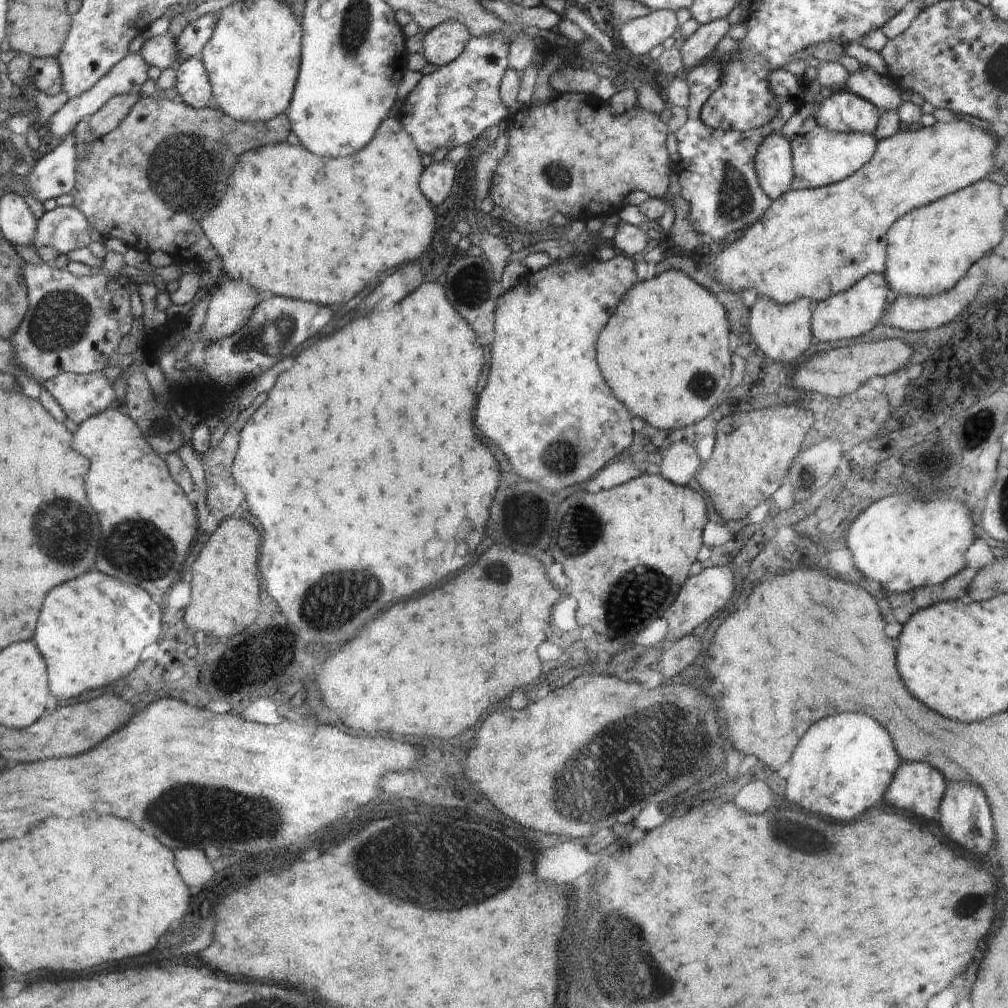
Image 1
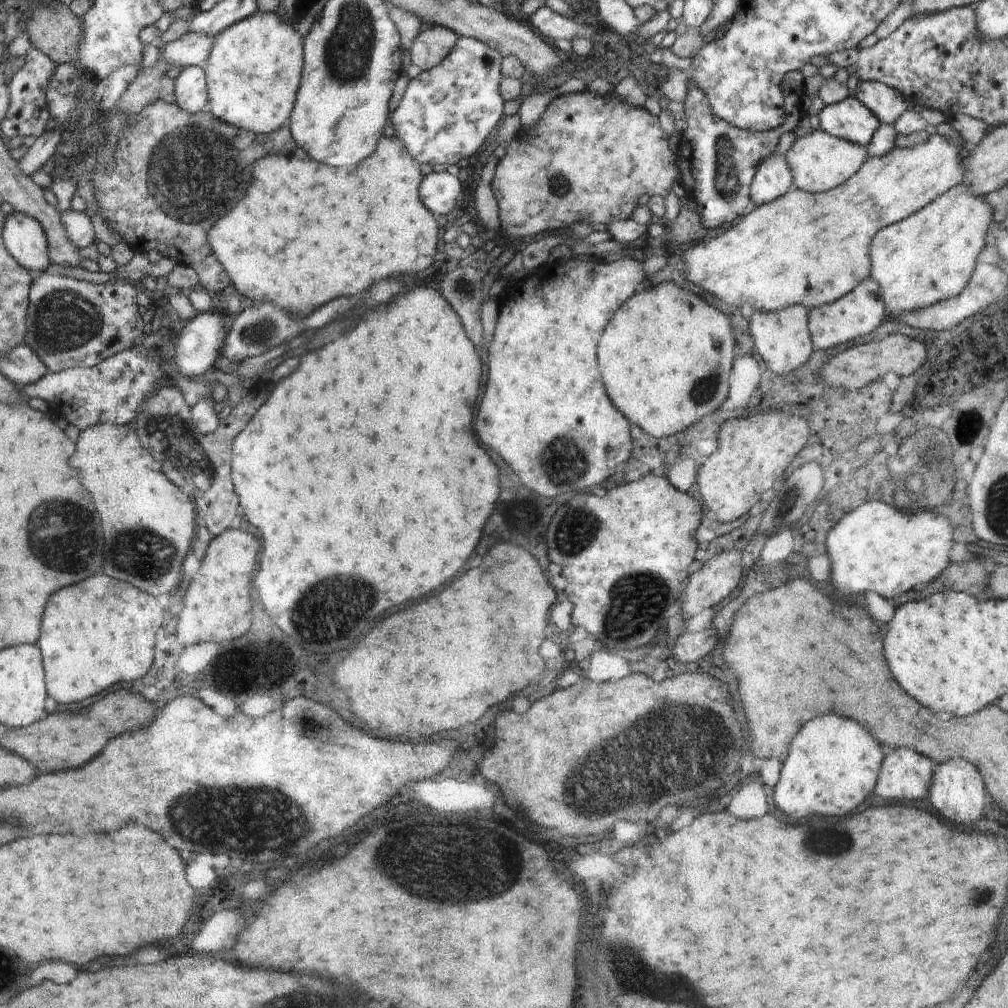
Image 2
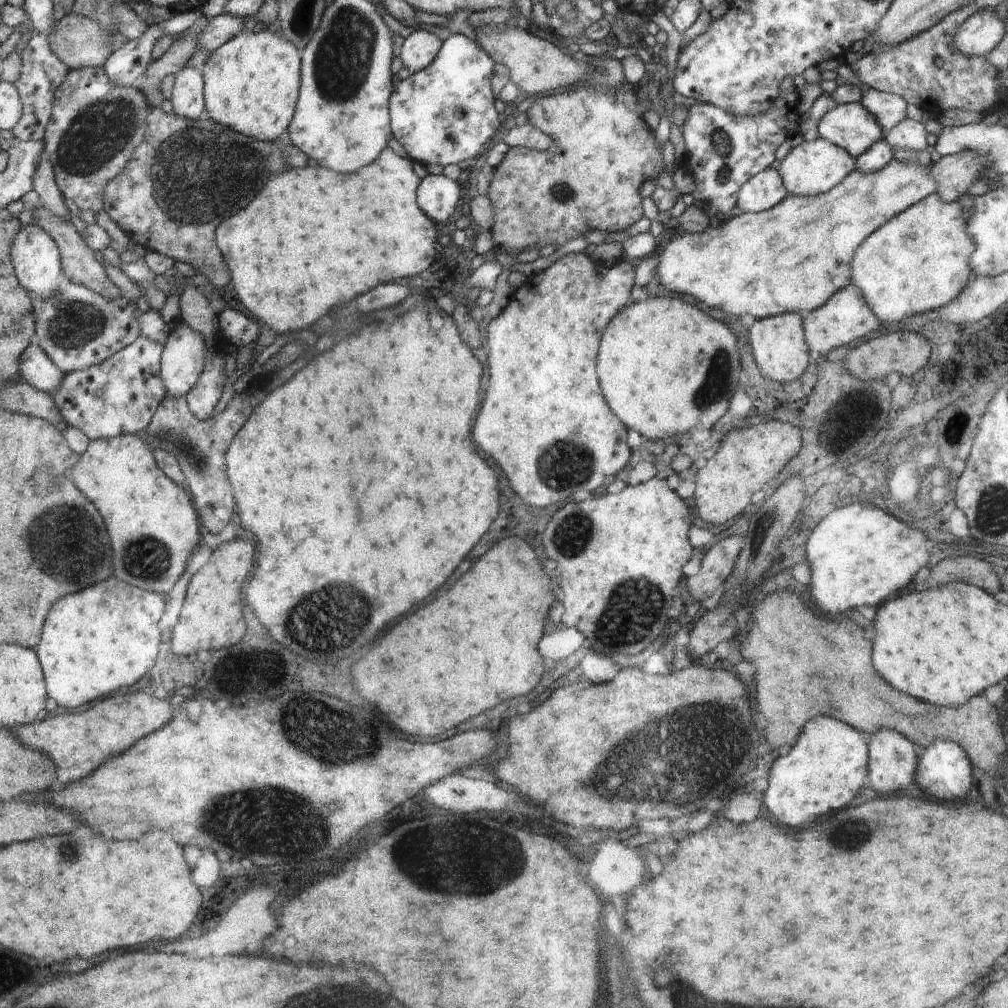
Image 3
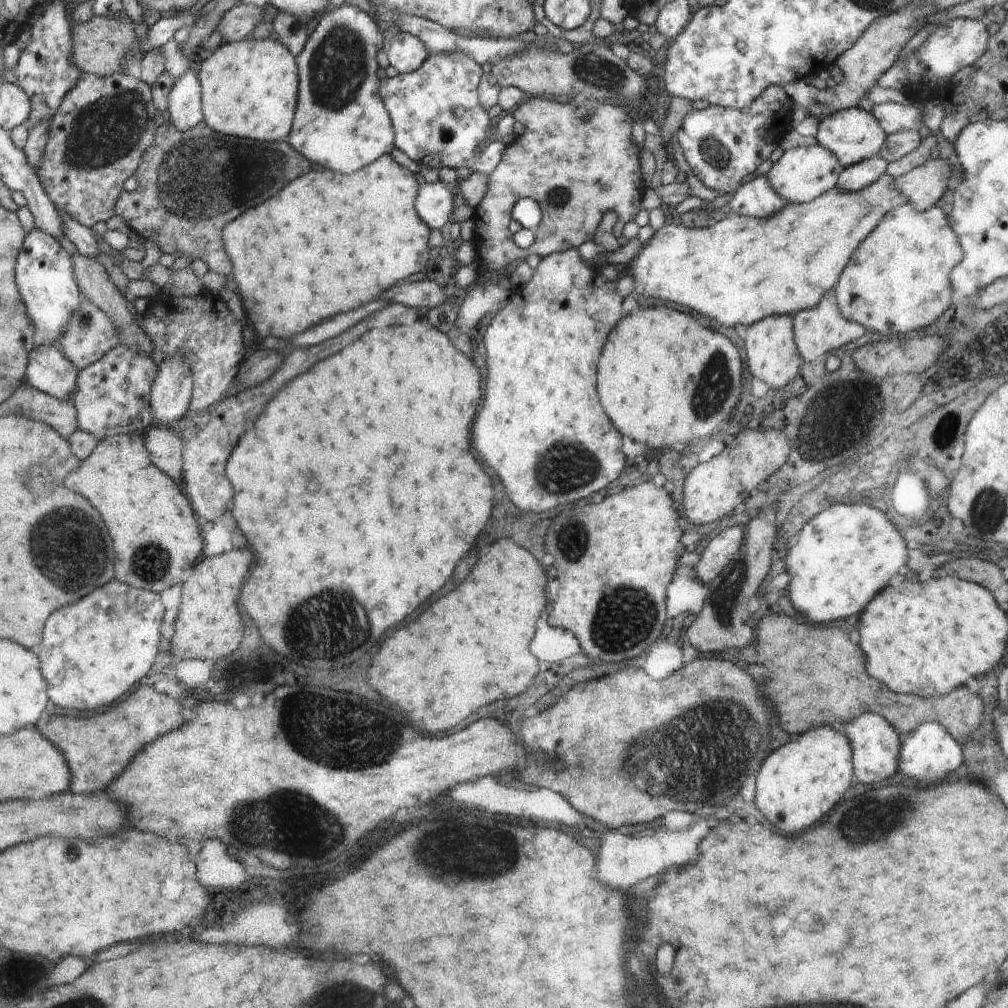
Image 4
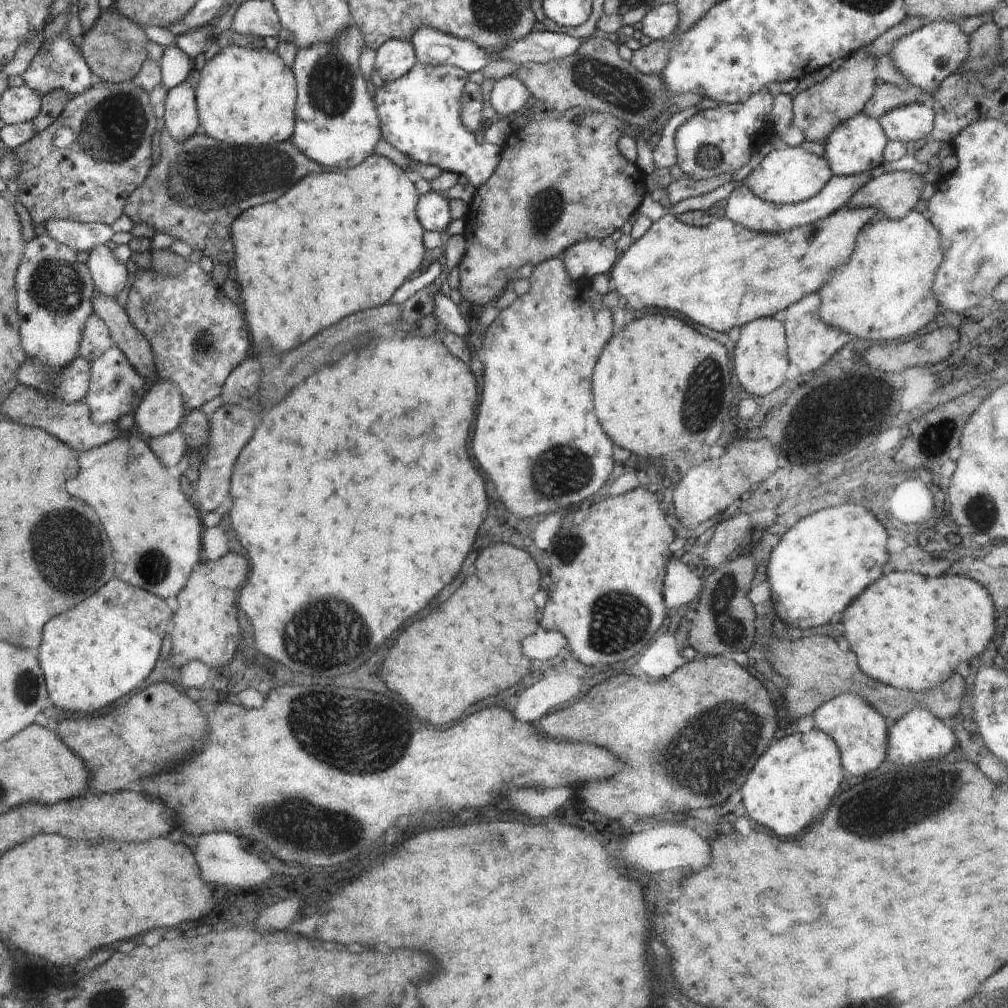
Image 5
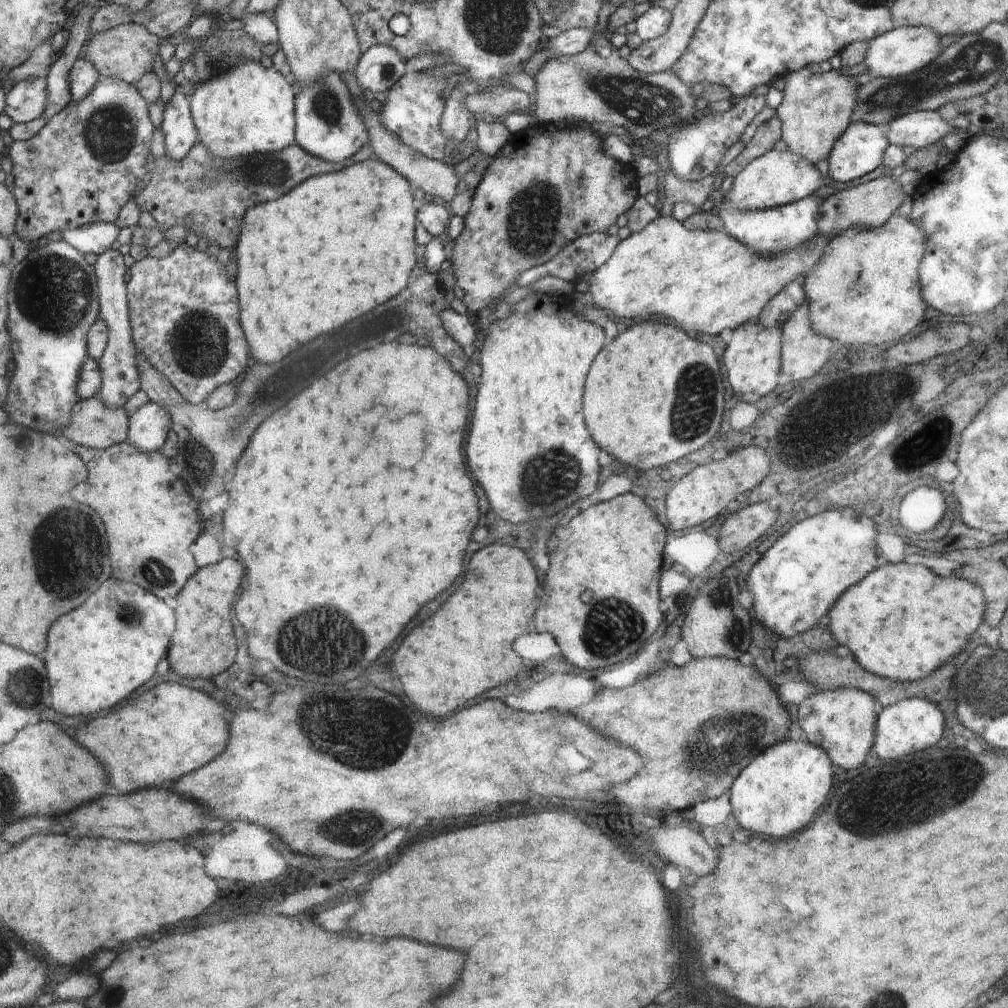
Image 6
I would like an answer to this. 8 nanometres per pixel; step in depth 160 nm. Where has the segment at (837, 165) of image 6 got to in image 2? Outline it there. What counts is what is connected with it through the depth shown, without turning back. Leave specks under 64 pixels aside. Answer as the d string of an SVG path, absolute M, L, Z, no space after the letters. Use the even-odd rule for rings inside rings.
M856 97L829 104L817 114L820 128L834 138L866 146L881 122Z

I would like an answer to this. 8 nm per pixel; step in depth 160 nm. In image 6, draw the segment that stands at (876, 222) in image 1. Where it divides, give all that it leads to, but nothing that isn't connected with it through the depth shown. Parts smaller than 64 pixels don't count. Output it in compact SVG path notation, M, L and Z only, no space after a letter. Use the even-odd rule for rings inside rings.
M659 215L640 232L632 233L617 244L612 256L586 279L593 304L607 310L610 317L650 318L664 316L678 320L684 330L698 330L706 334L719 335L724 328L734 330L744 323L754 322L765 304L776 296L788 283L805 276L820 262L826 245L832 240L828 235L814 235L806 245L787 250L775 257L764 256L749 249L743 242L730 237L724 231L685 227L672 215Z

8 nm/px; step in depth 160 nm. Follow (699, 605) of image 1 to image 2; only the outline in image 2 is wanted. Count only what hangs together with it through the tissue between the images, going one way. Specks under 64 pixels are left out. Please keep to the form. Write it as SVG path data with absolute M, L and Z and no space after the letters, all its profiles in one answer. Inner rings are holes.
M723 552L712 556L706 562L703 561L703 567L696 573L689 575L688 585L682 602L682 614L685 620L690 620L696 614L700 614L703 609L715 607L721 600L727 596L735 595L743 583L744 563L741 552Z

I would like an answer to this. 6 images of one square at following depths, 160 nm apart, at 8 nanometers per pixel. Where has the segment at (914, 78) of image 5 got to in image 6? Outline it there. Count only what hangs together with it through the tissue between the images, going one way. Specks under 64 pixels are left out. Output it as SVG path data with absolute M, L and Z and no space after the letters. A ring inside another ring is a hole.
M895 27L869 42L863 59L869 74L878 77L907 77L927 67L939 58L944 48L940 46L940 36L928 27Z

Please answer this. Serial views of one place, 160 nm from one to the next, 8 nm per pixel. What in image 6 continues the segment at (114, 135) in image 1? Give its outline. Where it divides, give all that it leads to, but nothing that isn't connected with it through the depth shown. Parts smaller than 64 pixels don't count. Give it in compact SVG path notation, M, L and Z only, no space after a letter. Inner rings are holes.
M200 143L191 149L191 153L182 162L180 159L173 159L170 155L159 159L154 158L152 170L148 170L151 177L133 200L140 212L150 212L157 222L157 227L163 233L172 227L184 227L189 232L194 232L199 238L206 238L210 244L218 244L221 248L230 251L230 248L236 246L238 242L238 226L241 226L242 214L246 214L248 206L262 204L266 200L276 200L282 194L290 192L302 180L342 169L342 164L318 158L298 145L287 146L286 150L276 153L258 153L252 157L223 159L213 155Z

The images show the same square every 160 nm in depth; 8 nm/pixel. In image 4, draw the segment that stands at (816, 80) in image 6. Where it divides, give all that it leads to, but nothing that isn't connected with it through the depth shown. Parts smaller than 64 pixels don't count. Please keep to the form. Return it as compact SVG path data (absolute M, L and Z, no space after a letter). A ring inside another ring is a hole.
M908 4L903 9L878 17L860 35L860 38L836 60L841 68L844 79L835 88L817 89L813 85L806 84L802 79L790 81L783 85L785 93L793 100L807 109L808 114L819 118L838 112L840 109L858 107L859 100L866 97L865 94L876 85L876 79L885 73L897 60L900 50L908 44L908 41L916 32L924 28L925 21L934 13L932 5Z

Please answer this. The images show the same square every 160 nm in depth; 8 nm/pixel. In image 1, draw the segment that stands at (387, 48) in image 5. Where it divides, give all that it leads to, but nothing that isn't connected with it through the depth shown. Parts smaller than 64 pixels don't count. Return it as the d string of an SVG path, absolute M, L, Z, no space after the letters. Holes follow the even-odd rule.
M444 21L425 34L422 40L424 58L436 66L447 65L460 56L465 44L471 38L471 32L465 24Z

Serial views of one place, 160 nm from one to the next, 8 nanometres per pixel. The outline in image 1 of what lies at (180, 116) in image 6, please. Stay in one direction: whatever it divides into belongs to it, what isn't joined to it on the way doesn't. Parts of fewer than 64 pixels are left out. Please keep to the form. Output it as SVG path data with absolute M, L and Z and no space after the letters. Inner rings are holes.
M199 56L176 64L176 90L183 103L193 109L202 108L212 100L213 88L210 88L210 74L206 71Z

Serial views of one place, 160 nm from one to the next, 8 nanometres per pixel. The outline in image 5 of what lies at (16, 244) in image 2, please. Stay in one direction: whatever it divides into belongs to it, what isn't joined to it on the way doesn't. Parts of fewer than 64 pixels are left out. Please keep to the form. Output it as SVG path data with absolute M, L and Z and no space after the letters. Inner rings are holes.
M48 235L35 237L26 243L22 264L19 265L16 278L16 290L20 290L20 318L24 318L24 326L20 326L20 340L24 342L27 356L41 362L45 368L45 376L70 364L77 356L80 339L86 322L92 314L92 298L94 283L90 278L88 267L76 260L76 254L64 243L56 242Z

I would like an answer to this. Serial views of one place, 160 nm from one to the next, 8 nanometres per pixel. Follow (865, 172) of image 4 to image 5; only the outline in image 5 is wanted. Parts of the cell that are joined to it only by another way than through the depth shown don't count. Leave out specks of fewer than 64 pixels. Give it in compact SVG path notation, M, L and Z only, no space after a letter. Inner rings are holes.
M858 173L850 176L833 175L824 185L824 188L815 194L811 199L794 204L774 204L757 197L748 190L746 184L732 190L726 199L725 217L732 222L744 225L753 231L763 233L779 233L798 228L824 218L826 215L836 212L839 208L848 206L850 199L858 192L871 178L871 173Z

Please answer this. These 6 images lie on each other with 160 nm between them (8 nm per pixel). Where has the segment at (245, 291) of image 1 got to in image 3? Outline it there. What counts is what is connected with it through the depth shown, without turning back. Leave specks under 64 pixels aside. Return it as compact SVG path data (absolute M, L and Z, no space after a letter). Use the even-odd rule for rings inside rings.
M179 322L170 329L163 346L161 377L168 394L185 396L205 367L207 348L203 335Z

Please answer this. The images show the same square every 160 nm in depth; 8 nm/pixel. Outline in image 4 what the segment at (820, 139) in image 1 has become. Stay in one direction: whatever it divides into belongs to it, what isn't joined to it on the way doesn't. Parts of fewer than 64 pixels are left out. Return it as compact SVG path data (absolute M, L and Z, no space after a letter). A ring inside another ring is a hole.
M816 143L809 147L795 147L785 150L765 177L770 181L773 189L788 203L802 204L810 202L836 187L843 170L844 168L835 154Z

